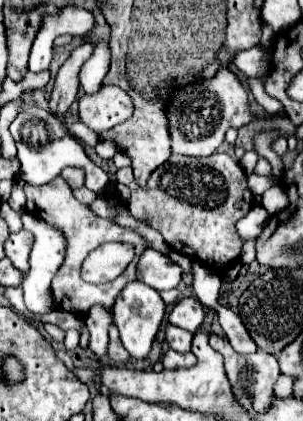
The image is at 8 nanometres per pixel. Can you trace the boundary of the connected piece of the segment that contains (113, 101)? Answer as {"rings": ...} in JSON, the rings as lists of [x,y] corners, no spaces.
{"rings":[[[101,87],[97,95],[85,95],[79,101],[79,117],[97,135],[113,129],[131,117],[133,101],[119,87]]]}

